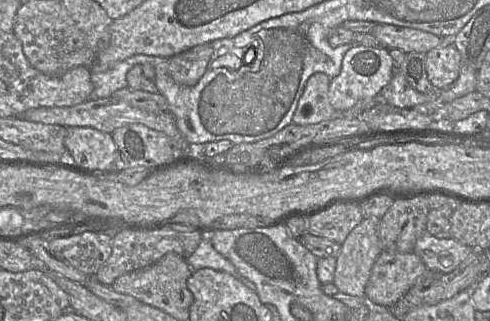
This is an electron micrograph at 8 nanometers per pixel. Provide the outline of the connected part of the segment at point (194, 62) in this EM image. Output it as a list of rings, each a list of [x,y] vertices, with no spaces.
[[[204,43],[174,55],[168,58],[168,73],[178,84],[194,86],[206,72],[212,54],[211,43]]]

